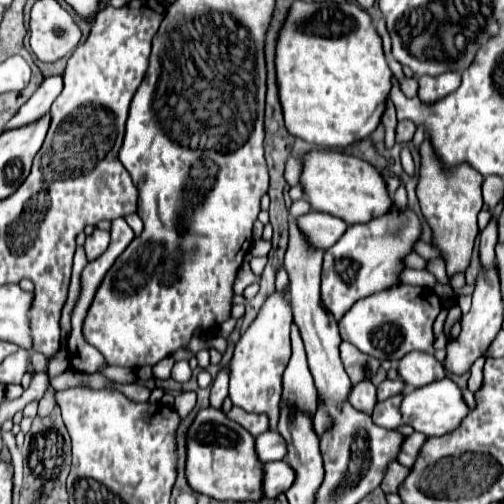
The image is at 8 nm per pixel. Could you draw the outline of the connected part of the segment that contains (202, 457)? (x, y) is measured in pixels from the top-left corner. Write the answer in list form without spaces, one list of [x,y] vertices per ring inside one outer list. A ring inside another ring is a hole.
[[[199,410],[187,434],[187,480],[193,490],[215,500],[259,502],[263,494],[263,462],[255,452],[255,440],[243,426],[229,420],[221,410]]]

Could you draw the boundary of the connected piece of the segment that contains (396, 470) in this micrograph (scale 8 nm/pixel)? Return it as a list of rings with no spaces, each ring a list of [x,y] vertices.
[[[393,462],[391,464],[391,468],[387,470],[387,474],[385,474],[385,482],[381,484],[381,488],[387,492],[387,494],[397,494],[399,492],[399,486],[403,484],[403,480],[409,476],[409,468],[405,468],[405,466],[401,466],[399,462]]]

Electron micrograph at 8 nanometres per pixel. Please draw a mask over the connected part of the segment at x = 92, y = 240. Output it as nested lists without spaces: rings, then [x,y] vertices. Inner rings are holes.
[[[95,228],[95,232],[87,238],[85,242],[85,252],[87,252],[87,260],[93,262],[93,258],[99,258],[109,246],[109,232],[107,230],[99,230]]]

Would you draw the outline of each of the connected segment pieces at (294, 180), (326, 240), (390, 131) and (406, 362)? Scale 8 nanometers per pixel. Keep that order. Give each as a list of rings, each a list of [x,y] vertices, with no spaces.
[[[289,158],[287,160],[287,170],[285,170],[285,178],[287,178],[287,182],[291,184],[291,186],[295,186],[295,184],[299,184],[299,176],[301,176],[301,160],[299,158]]]
[[[309,212],[301,216],[297,222],[307,240],[311,240],[313,246],[323,250],[327,250],[347,230],[347,224],[343,220],[323,212]]]
[[[390,98],[387,100],[387,108],[381,118],[381,123],[385,127],[385,146],[390,149],[395,144],[395,129],[398,123],[396,109]]]
[[[411,352],[399,362],[399,376],[407,386],[421,388],[445,378],[443,364],[431,352]]]

